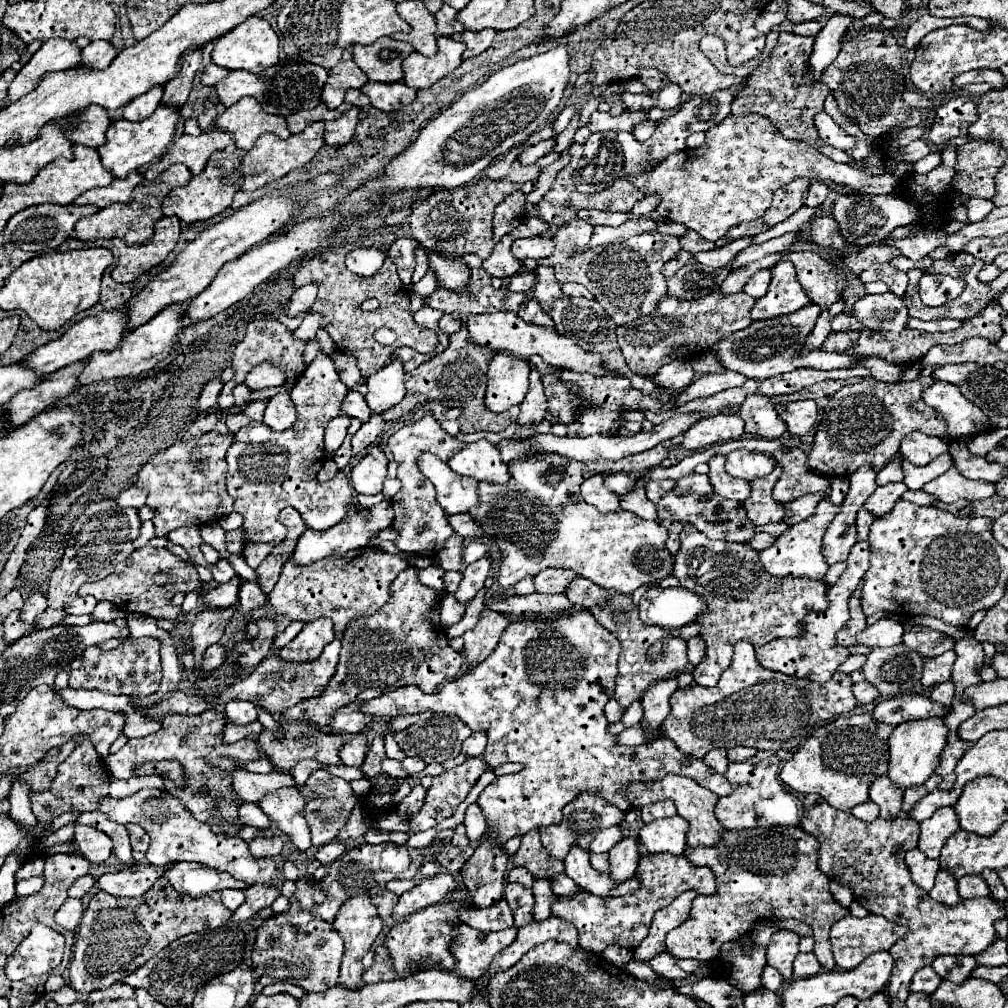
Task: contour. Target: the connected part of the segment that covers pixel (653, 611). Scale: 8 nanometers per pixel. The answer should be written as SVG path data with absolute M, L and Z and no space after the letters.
M650 587L640 599L640 619L658 627L682 627L704 613L704 601L684 587Z

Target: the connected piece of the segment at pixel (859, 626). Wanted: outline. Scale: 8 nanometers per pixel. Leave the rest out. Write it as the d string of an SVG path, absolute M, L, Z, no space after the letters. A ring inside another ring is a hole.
M856 595L850 597L848 607L850 607L850 621L848 621L848 625L846 625L844 631L846 631L848 637L856 637L856 635L866 627L866 615L862 613L862 609L860 609L860 599L858 599Z

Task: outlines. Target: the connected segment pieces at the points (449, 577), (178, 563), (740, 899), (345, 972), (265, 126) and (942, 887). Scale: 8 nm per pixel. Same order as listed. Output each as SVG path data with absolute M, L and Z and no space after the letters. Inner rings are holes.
M446 571L444 573L444 587L446 587L448 593L456 593L460 581L462 581L462 573L460 571Z
M146 545L142 549L136 549L122 563L118 563L112 575L100 579L98 583L82 585L80 595L92 595L98 601L110 601L124 613L150 615L154 619L176 619L181 614L181 606L170 605L170 599L176 593L184 593L184 595L198 593L198 595L202 595L206 589L208 589L208 583L200 581L198 571L190 561L182 561L180 557L170 553L166 547L156 549L156 547ZM158 571L172 573L172 577L176 577L176 581L172 581L172 585L166 585L164 589L160 589L158 585L152 585L152 573L158 573Z
M770 827L770 829L748 829L744 833L728 833L724 831L724 841L714 847L686 847L686 857L700 867L710 867L718 881L718 891L712 897L696 897L692 903L692 911L688 919L672 929L666 935L666 949L680 957L680 959L696 959L696 961L708 961L714 959L720 945L726 941L732 941L740 937L740 933L752 929L752 921L756 919L786 919L794 917L798 921L804 921L810 925L816 945L814 955L818 957L818 963L824 971L832 971L836 967L834 957L830 953L830 927L842 919L848 917L850 911L842 907L830 893L828 883L830 879L818 869L818 839L810 833L806 833L800 827Z
M360 895L360 897L352 897L350 901L344 903L344 907L340 909L340 913L336 915L334 921L334 929L340 933L340 937L344 939L344 947L346 953L342 957L342 967L340 967L340 979L338 983L346 989L358 989L362 983L362 957L370 951L372 943L376 941L376 937L382 931L382 919L378 917L376 907L372 905L368 895Z
M252 97L240 99L236 105L228 107L214 123L218 129L226 129L232 133L238 149L250 151L254 147L256 137L266 131L276 133L282 139L288 139L292 133L288 131L286 119L280 115L270 115L262 111L260 103Z
M944 869L936 875L936 885L930 891L930 897L934 901L940 901L944 905L956 905L960 901L958 895L958 883L952 881L952 877L948 877L948 873L944 873Z

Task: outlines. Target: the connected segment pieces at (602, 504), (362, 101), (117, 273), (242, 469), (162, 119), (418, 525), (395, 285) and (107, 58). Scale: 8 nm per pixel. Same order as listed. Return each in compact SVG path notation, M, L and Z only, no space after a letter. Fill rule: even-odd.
M594 475L582 483L580 491L582 499L590 505L594 505L600 513L610 513L620 507L620 497L604 487L604 481L600 475Z
M348 89L346 103L350 103L350 105L354 105L354 107L360 109L360 119L364 119L366 113L368 113L368 109L370 109L370 99L360 89Z
M162 217L154 225L154 237L136 247L128 247L122 239L114 239L112 243L118 249L118 261L112 271L112 279L116 283L128 283L138 279L148 269L160 265L168 253L176 247L180 237L180 219L178 217Z
M320 351L316 355L316 359L308 365L308 369L300 375L300 381L296 381L296 385L290 391L290 397L292 397L292 401L296 405L296 413L298 413L294 427L284 429L284 431L274 431L264 423L252 421L244 429L240 429L240 433L234 435L234 445L226 453L226 461L228 461L226 485L228 485L228 495L234 499L234 511L244 517L244 523L242 523L244 537L246 537L244 547L256 545L256 543L278 545L280 541L283 541L286 534L282 523L278 521L278 513L285 507L294 507L296 511L300 511L306 525L312 527L314 531L330 529L332 525L340 523L342 519L356 515L358 509L354 503L350 503L354 493L352 493L350 481L343 471L338 471L335 477L326 483L316 481L316 473L320 471L320 467L324 463L324 429L330 419L334 419L342 413L340 401L344 399L344 393L348 393L348 389L342 385L338 371L334 367L334 361L330 359L330 355ZM266 447L284 447L284 451L268 453Z
M160 103L150 119L144 119L138 123L132 123L126 119L112 121L106 133L106 143L98 147L102 165L110 169L114 177L124 179L128 173L138 171L152 161L158 161L174 141L174 131L178 121L180 121L180 109L176 105L166 105L166 103Z
M428 411L428 413L424 413L422 419L418 419L414 423L408 423L402 429L398 429L386 441L386 445L388 445L388 449L392 451L392 455L398 463L398 479L402 483L400 491L392 497L392 507L394 507L394 513L396 513L392 527L398 533L394 545L404 553L434 557L444 549L446 539L450 535L454 535L454 529L448 521L448 515L442 511L442 507L436 501L434 485L418 469L418 457L424 455L424 453L432 453L432 455L438 455L440 459L450 459L460 449L464 449L464 441L460 441L458 437L448 435L442 429L440 421L436 421L434 413Z
M366 217L364 221L360 221L360 225L356 225L356 229L348 229L348 233L340 233L340 237L336 237L336 241L346 241L342 247L332 247L332 249L322 249L320 255L314 255L312 259L306 259L300 263L298 271L294 273L294 285L302 287L310 281L318 283L318 297L316 303L312 305L312 311L322 313L322 325L328 325L328 333L330 337L334 337L336 345L340 351L350 353L358 359L360 371L364 371L364 377L370 377L372 373L380 371L382 365L388 361L388 357L392 355L394 349L408 345L420 353L430 353L436 349L438 345L438 335L434 331L428 331L420 325L416 325L416 321L410 315L410 299L408 299L408 291L400 285L400 279L396 277L396 267L392 263L392 259L386 259L382 269L378 273L374 273L372 277L360 277L352 271L348 271L348 267L344 265L346 255L350 253L348 247L376 247L380 251L388 251L392 241L398 239L396 233L390 233L384 229L384 219L382 225L374 225L376 219ZM376 297L380 301L380 307L374 313L364 313L360 309L362 301ZM380 327L388 327L392 329L398 339L396 343L392 343L390 347L380 345L374 341L374 333Z
M92 41L80 51L80 63L76 67L88 67L88 69L104 69L112 63L116 57L116 49L108 41Z

